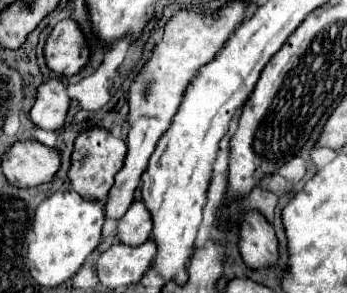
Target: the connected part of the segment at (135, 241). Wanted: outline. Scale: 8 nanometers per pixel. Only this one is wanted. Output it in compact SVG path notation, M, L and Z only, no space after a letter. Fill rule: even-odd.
M133 201L131 207L127 209L127 213L123 215L123 219L119 219L119 227L117 227L117 235L121 239L121 243L127 245L141 245L143 241L149 239L151 235L151 213L147 211L143 201Z

